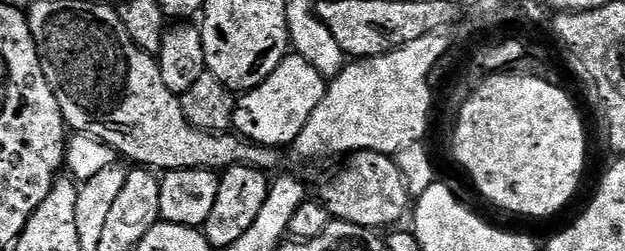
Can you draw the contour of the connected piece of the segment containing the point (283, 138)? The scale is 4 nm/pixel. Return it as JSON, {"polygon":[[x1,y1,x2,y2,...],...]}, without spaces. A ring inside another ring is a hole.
{"polygon":[[295,51,278,63,278,67,258,87,241,92,236,97,232,129,236,136,251,141,254,145,265,145,271,149,283,150,284,145,295,146,296,136,306,127,314,107,322,103,326,79,306,63]]}

